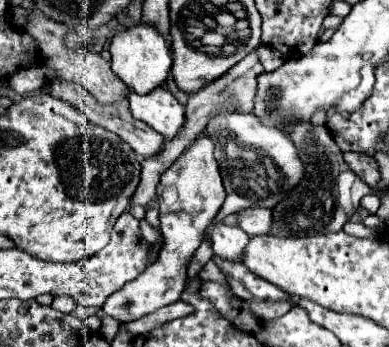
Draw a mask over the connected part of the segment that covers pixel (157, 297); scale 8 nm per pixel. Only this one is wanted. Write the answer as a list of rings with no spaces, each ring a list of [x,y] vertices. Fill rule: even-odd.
[[[208,136],[198,138],[162,174],[162,180],[158,184],[160,228],[164,236],[164,246],[160,250],[158,260],[152,266],[148,266],[138,278],[126,282],[122,290],[114,292],[102,306],[102,312],[126,324],[180,300],[180,294],[186,288],[186,270],[190,264],[190,256],[194,256],[198,244],[202,244],[204,232],[222,208],[224,198],[226,192],[222,186],[222,176],[214,160],[214,142]]]

